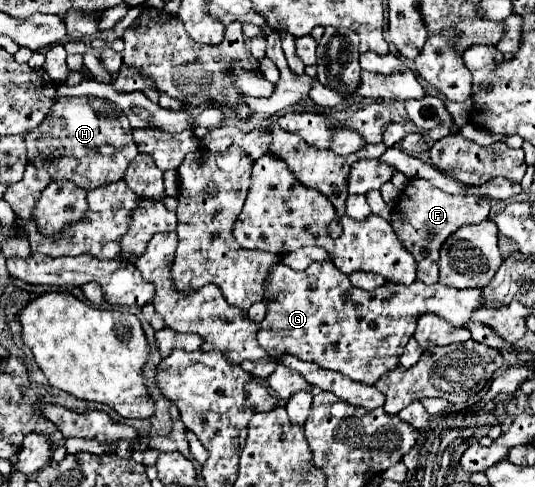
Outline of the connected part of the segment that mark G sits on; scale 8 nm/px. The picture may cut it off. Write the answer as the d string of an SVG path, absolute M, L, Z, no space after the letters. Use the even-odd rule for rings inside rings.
M281 263L275 267L275 279L273 279L273 269L269 273L263 303L267 307L267 315L259 323L257 339L259 345L265 351L269 351L269 355L291 353L297 355L301 361L311 361L317 363L319 367L339 371L351 377L353 381L373 385L383 373L391 371L399 363L401 349L413 337L417 319L421 315L433 313L455 327L463 327L469 321L471 313L479 309L479 305L483 303L483 295L481 289L453 289L441 283L423 285L421 281L415 281L409 287L399 283L385 283L383 287L377 287L375 291L367 293L363 289L353 287L349 277L341 273L333 263L313 263L307 267L307 271L295 271Z

